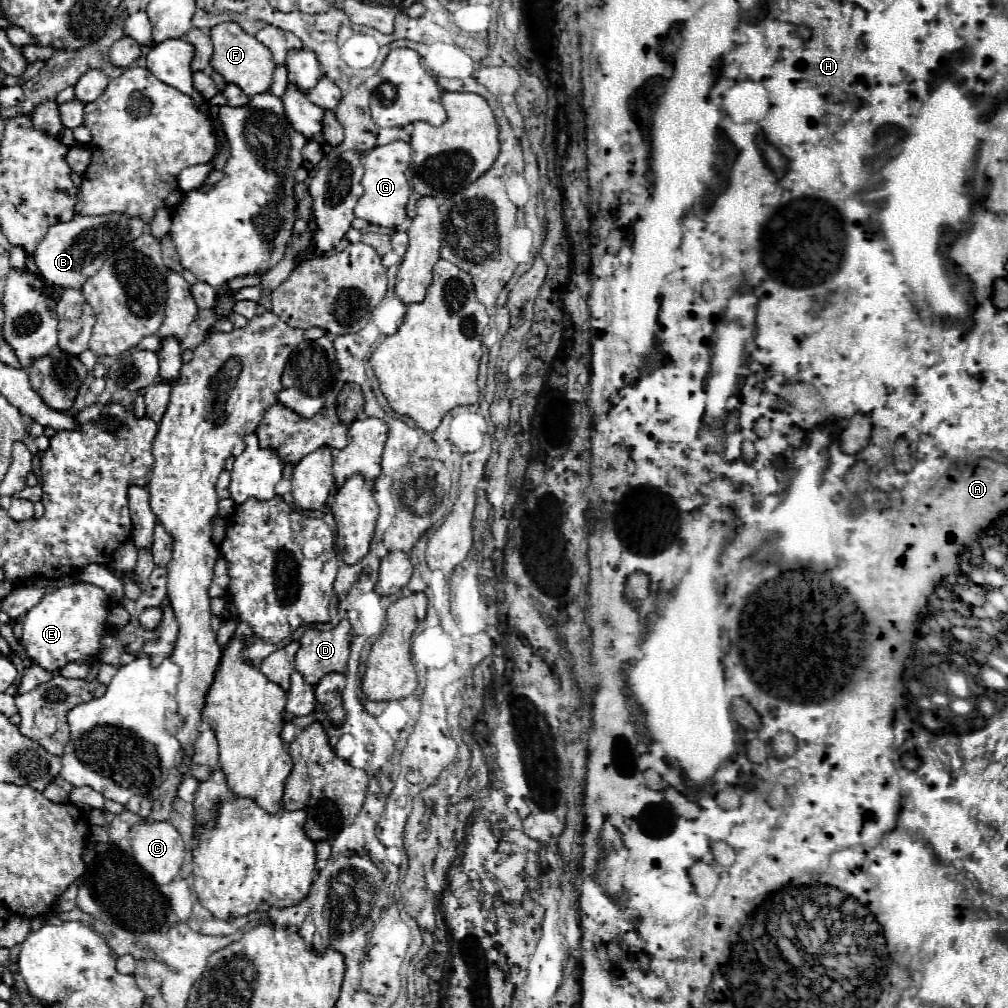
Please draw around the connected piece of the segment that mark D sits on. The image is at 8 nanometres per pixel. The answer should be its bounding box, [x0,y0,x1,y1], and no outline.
[295,620,351,686]

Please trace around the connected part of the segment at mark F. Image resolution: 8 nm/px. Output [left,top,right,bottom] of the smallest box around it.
[211,22,275,96]

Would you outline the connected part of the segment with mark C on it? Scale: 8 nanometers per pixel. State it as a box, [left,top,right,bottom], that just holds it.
[131,820,185,884]

